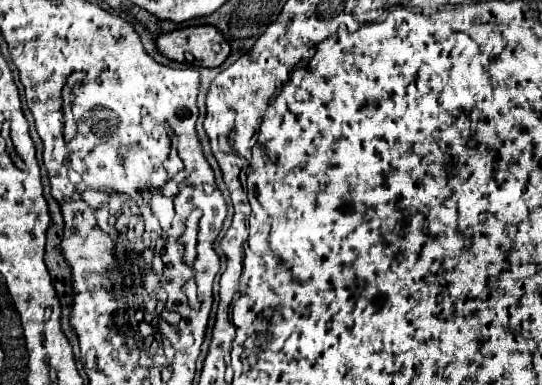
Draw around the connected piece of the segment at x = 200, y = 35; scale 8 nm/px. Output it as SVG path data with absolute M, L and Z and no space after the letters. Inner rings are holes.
M191 26L161 34L157 38L157 48L169 60L193 68L221 66L231 52L229 42L215 26Z

